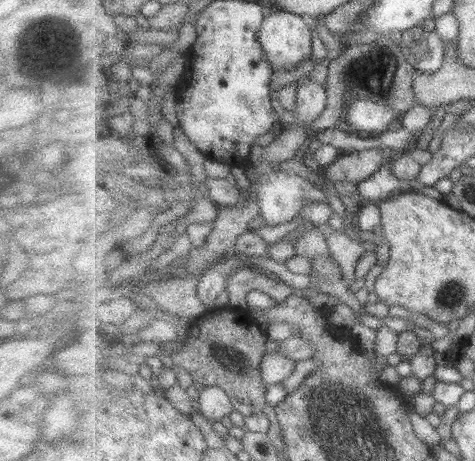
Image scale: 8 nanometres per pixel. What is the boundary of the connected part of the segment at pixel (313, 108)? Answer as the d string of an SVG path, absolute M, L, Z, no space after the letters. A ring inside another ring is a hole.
M304 75L298 85L297 93L296 118L312 124L322 116L328 106L328 90L318 79Z

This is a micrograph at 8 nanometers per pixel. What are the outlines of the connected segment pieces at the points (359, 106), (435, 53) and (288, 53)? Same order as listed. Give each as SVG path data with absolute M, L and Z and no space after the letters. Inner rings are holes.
M361 99L348 106L344 127L354 134L368 132L372 135L390 131L390 124L399 120L396 109L378 101Z
M417 27L403 34L404 54L418 71L434 73L443 67L446 54L444 40L438 32Z
M276 11L274 14L267 16L260 33L260 40L266 50L268 59L272 61L275 72L286 73L289 68L297 66L304 60L314 60L312 54L312 26L311 20L287 11Z

